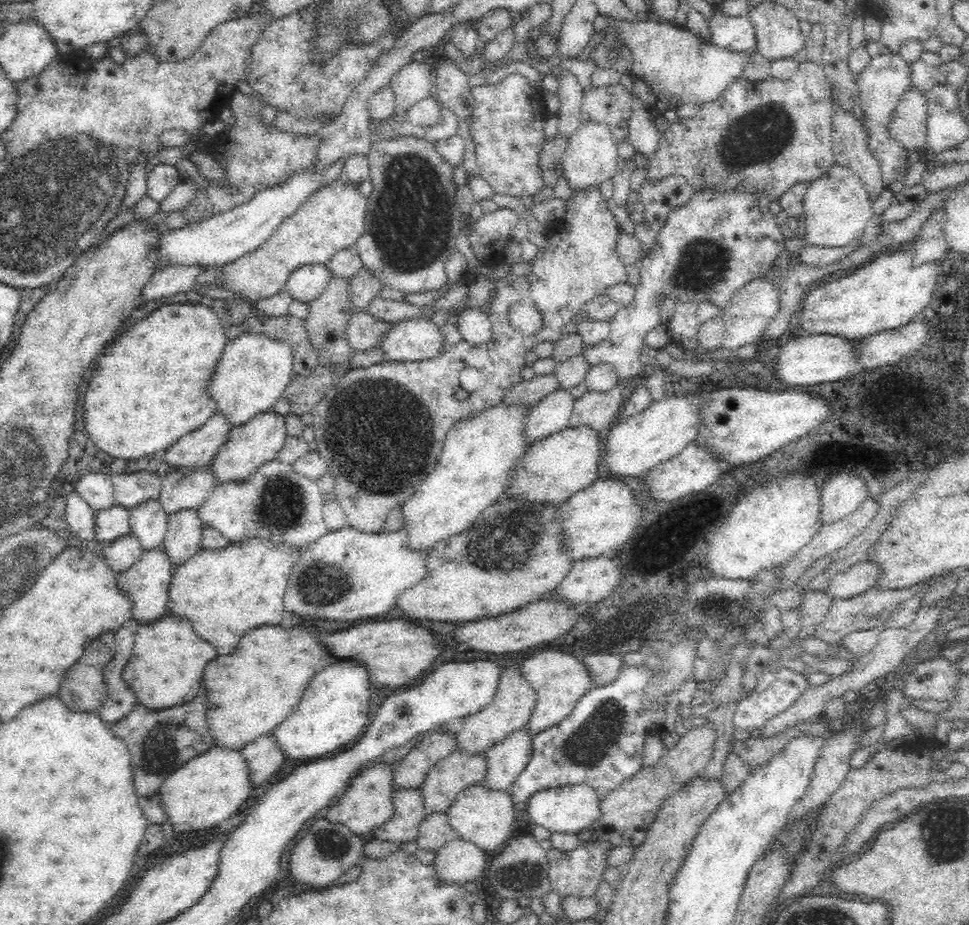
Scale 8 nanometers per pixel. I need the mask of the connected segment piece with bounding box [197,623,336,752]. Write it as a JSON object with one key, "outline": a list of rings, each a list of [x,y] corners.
{"outline":[[[296,623],[286,631],[279,626],[263,626],[243,634],[231,655],[216,655],[204,667],[200,677],[197,699],[204,707],[204,724],[209,734],[210,747],[222,751],[239,752],[262,736],[269,736],[276,725],[289,715],[302,700],[310,679],[336,661],[316,642],[313,634],[304,632],[306,624]]]}

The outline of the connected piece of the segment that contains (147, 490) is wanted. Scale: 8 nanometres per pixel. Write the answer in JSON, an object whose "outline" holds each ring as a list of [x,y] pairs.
{"outline":[[[146,471],[120,472],[110,476],[113,501],[128,512],[148,500],[159,500],[161,477]]]}

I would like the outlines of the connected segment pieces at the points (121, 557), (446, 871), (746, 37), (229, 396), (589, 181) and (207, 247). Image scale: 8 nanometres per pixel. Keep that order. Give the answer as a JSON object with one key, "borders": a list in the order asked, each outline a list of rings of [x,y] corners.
{"borders":[[[[131,535],[124,536],[114,544],[103,546],[103,561],[115,574],[124,573],[142,558],[139,543]]],[[[457,839],[446,842],[444,847],[436,852],[434,864],[440,876],[445,880],[460,882],[463,885],[468,882],[480,882],[486,874],[484,870],[486,868],[486,862],[488,862],[489,853],[486,850],[480,849],[480,846],[474,842]]],[[[740,14],[740,18],[724,18],[710,22],[714,30],[714,42],[720,47],[732,50],[735,54],[750,56],[757,52],[756,27],[748,14]]],[[[242,333],[224,346],[206,384],[206,398],[212,401],[214,413],[220,415],[230,429],[240,428],[281,400],[282,390],[291,381],[292,370],[292,353],[286,345]]],[[[600,124],[579,126],[576,134],[567,141],[563,159],[561,160],[561,177],[570,192],[580,192],[612,178],[617,164],[617,147],[610,141],[608,131]]],[[[342,162],[326,172],[326,176],[309,176],[309,170],[292,176],[290,182],[282,186],[268,188],[254,195],[246,204],[231,208],[222,214],[212,216],[208,220],[184,224],[178,228],[164,227],[160,229],[153,242],[153,270],[164,271],[166,268],[204,268],[214,265],[232,263],[243,254],[258,248],[275,230],[276,227],[290,216],[298,205],[320,185],[337,177],[341,172]]]]}

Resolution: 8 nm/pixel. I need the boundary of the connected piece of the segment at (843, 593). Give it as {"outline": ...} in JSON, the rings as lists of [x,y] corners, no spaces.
{"outline":[[[858,562],[846,572],[833,576],[823,593],[830,599],[847,599],[873,588],[877,570],[864,562]]]}

